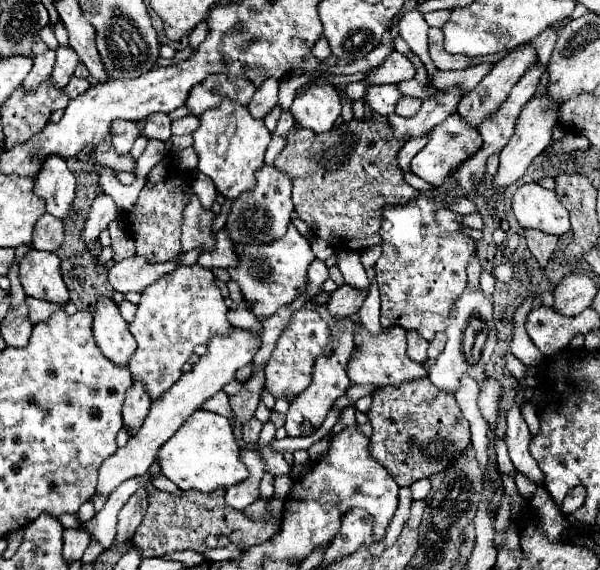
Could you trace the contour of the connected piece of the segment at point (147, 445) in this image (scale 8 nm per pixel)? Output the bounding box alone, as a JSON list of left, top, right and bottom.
[97,327,261,495]

